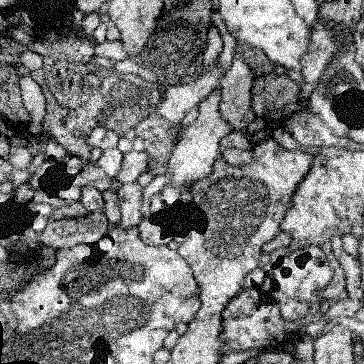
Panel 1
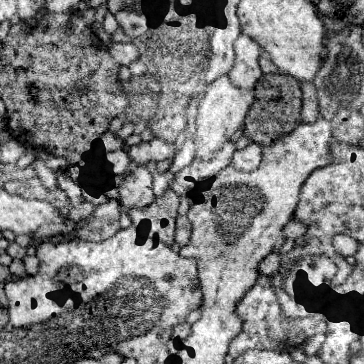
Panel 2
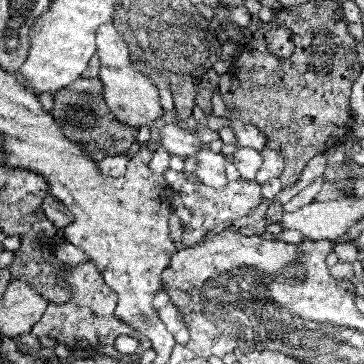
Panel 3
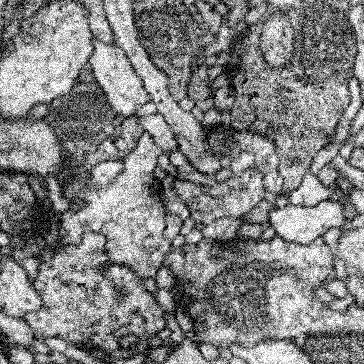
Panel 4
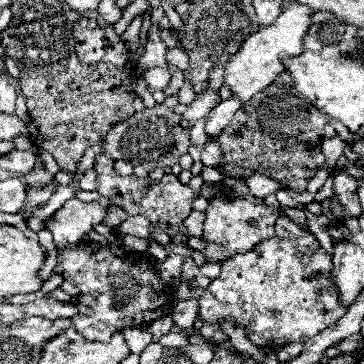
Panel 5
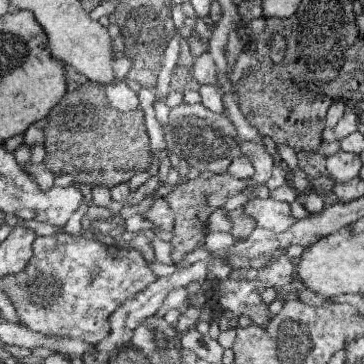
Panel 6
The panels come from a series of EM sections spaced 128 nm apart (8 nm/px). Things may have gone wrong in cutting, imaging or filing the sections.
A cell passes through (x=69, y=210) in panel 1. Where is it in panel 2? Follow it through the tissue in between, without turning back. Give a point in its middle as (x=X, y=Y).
(x=83, y=211)

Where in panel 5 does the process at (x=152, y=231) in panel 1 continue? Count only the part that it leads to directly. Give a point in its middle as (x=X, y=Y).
(x=166, y=202)

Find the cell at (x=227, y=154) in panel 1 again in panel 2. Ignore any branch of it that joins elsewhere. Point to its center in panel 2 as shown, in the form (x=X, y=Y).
(x=247, y=160)

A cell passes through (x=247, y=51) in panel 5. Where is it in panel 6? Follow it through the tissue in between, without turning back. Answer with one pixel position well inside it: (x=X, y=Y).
(x=74, y=38)

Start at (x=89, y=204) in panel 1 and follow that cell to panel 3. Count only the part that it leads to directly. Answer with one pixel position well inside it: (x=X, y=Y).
(x=269, y=190)

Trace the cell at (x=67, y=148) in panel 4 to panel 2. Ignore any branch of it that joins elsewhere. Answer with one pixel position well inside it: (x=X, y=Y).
(x=277, y=110)

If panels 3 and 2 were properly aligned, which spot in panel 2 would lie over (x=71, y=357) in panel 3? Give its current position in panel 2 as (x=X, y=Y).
(x=292, y=357)

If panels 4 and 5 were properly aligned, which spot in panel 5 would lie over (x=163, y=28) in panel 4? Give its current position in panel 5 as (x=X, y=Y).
(x=200, y=28)

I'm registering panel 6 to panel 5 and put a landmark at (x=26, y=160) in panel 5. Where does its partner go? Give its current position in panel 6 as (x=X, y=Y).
(x=337, y=160)

